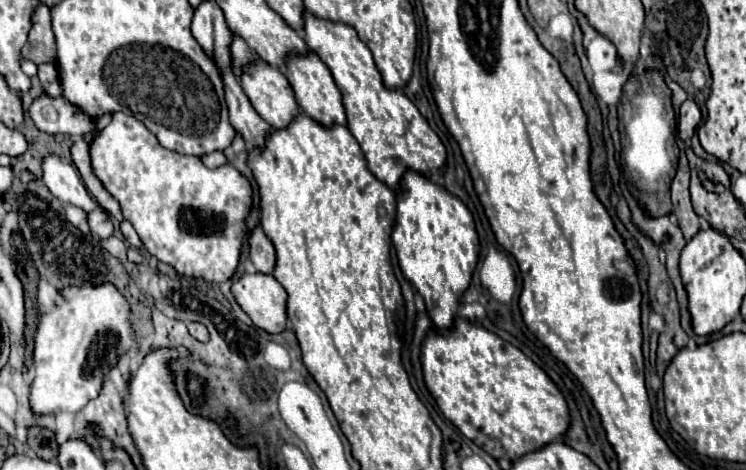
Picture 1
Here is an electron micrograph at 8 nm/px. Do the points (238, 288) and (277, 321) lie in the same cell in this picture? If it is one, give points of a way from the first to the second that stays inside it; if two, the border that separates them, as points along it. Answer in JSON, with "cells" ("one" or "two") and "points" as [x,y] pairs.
{"cells":"one","points":[[255,303]]}

